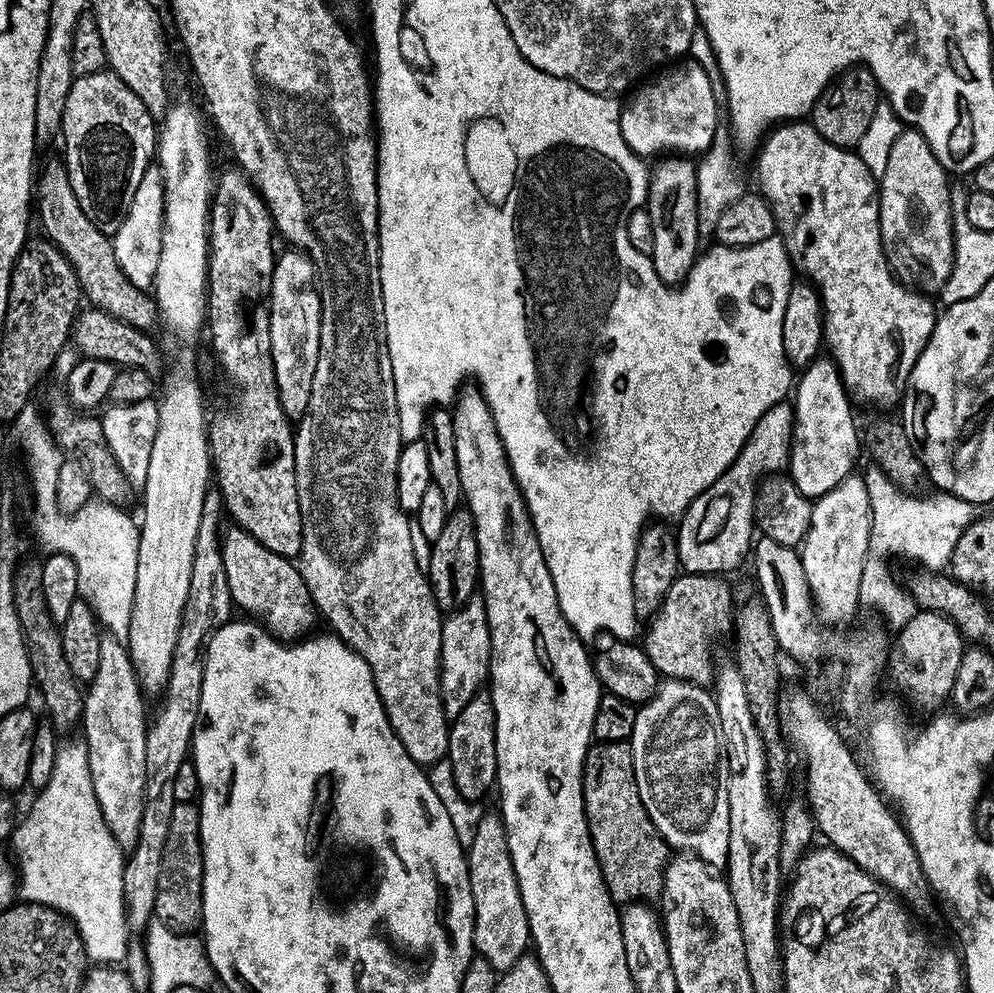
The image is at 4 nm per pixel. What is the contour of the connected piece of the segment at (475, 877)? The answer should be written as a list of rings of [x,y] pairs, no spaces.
[[[495,811],[486,813],[477,822],[476,829],[472,832],[472,845],[469,843],[466,848],[466,859],[476,911],[472,935],[475,951],[483,959],[490,961],[493,968],[508,969],[520,956],[525,955],[527,948],[524,947],[529,947],[530,933],[528,915],[510,858],[504,821]]]

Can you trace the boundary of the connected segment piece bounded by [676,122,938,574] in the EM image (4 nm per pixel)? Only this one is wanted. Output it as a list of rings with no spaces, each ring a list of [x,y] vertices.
[[[785,122],[773,127],[764,137],[756,158],[758,192],[772,207],[788,258],[795,271],[807,277],[820,293],[824,304],[824,344],[833,361],[817,358],[799,373],[794,384],[796,425],[792,428],[792,408],[788,402],[770,406],[770,410],[758,418],[735,462],[706,491],[698,494],[679,517],[676,541],[680,567],[688,574],[728,574],[724,572],[738,567],[747,556],[749,559],[754,548],[752,532],[756,528],[758,485],[773,474],[783,473],[787,464],[794,486],[809,498],[834,490],[838,482],[853,475],[855,468],[852,467],[860,452],[862,456],[862,436],[858,428],[856,432],[856,420],[852,417],[852,404],[848,401],[844,384],[864,404],[877,404],[880,410],[894,407],[903,398],[904,391],[909,391],[912,371],[932,337],[938,315],[927,295],[901,284],[888,267],[880,241],[878,180],[866,170],[860,155],[826,142],[810,122]]]

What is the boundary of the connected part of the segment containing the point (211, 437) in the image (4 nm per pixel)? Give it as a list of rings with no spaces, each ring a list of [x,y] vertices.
[[[236,166],[222,173],[220,180],[218,176],[210,200],[206,332],[212,335],[212,348],[216,351],[216,360],[221,370],[236,387],[236,401],[213,420],[211,417],[206,428],[214,484],[224,502],[227,515],[232,515],[231,523],[235,527],[258,538],[266,550],[274,550],[274,554],[279,556],[296,558],[302,550],[302,510],[298,502],[294,466],[296,438],[290,418],[280,405],[270,350],[270,286],[277,258],[277,253],[272,252],[272,236],[272,215],[255,183]]]

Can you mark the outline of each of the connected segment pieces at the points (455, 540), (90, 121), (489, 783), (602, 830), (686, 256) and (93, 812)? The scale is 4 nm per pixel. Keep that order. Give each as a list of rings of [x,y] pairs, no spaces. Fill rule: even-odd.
[[[467,507],[451,509],[446,518],[446,526],[442,526],[438,538],[430,542],[426,575],[428,585],[432,587],[432,596],[441,610],[455,610],[473,599],[480,579],[480,555],[474,518]]]
[[[101,70],[73,79],[70,94],[66,94],[60,132],[64,136],[62,159],[68,168],[70,186],[74,186],[78,206],[82,206],[86,218],[90,218],[98,230],[105,232],[109,238],[115,236],[118,226],[130,210],[130,202],[134,202],[134,190],[138,190],[138,182],[142,182],[144,171],[157,155],[157,121],[150,110],[146,110],[142,98],[138,98],[138,94],[134,94],[134,90],[130,90],[122,78],[118,78],[111,70]]]
[[[487,691],[477,692],[462,714],[451,721],[448,730],[446,761],[452,767],[452,784],[464,800],[480,800],[496,783],[496,715],[492,697]]]
[[[602,740],[589,747],[584,759],[584,813],[602,878],[617,905],[659,901],[670,846],[654,826],[638,794],[631,743]]]
[[[668,154],[655,161],[648,177],[648,190],[646,193],[646,210],[650,214],[650,226],[654,226],[654,250],[652,251],[652,265],[662,278],[662,282],[669,286],[679,286],[692,272],[692,265],[698,259],[698,206],[696,205],[696,167],[680,154]]]
[[[83,739],[68,740],[56,750],[56,774],[45,788],[39,789],[40,801],[28,812],[28,820],[15,825],[10,845],[21,856],[18,864],[18,892],[27,903],[55,908],[72,921],[84,944],[89,961],[100,966],[116,966],[127,952],[128,927],[124,914],[124,865],[126,856],[103,820],[91,781],[87,746]]]

